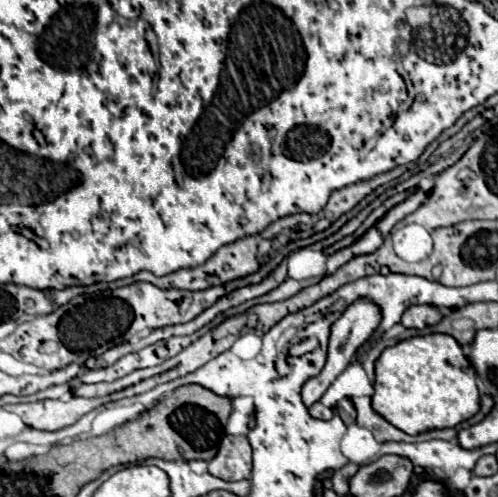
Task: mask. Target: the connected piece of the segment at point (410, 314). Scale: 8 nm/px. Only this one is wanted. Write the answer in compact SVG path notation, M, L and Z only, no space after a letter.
M414 305L408 307L400 319L400 323L404 327L416 327L416 329L424 329L426 325L436 325L442 319L442 315L438 313L436 307L428 307L428 305Z

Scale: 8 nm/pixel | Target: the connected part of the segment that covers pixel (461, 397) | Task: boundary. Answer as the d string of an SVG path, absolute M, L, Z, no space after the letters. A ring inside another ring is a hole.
M444 333L416 335L382 351L376 361L372 407L388 423L408 435L456 427L480 409L480 393L472 363L456 339Z

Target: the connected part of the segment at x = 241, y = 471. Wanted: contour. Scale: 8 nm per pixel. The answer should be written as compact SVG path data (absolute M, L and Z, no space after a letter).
M226 435L218 455L208 463L208 473L224 481L242 481L252 471L252 449L246 437Z

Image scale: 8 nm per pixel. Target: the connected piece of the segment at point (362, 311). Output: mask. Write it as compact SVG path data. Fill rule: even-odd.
M358 299L356 303L352 303L352 307L348 307L348 311L344 311L344 315L332 325L326 367L322 369L322 373L318 377L308 379L304 383L304 387L302 387L300 395L302 395L302 403L306 407L310 407L312 403L316 403L322 397L322 393L328 389L328 385L352 363L352 355L356 353L356 347L360 347L364 341L368 341L368 337L378 327L378 323L380 323L380 309L372 301L368 301L368 299Z

